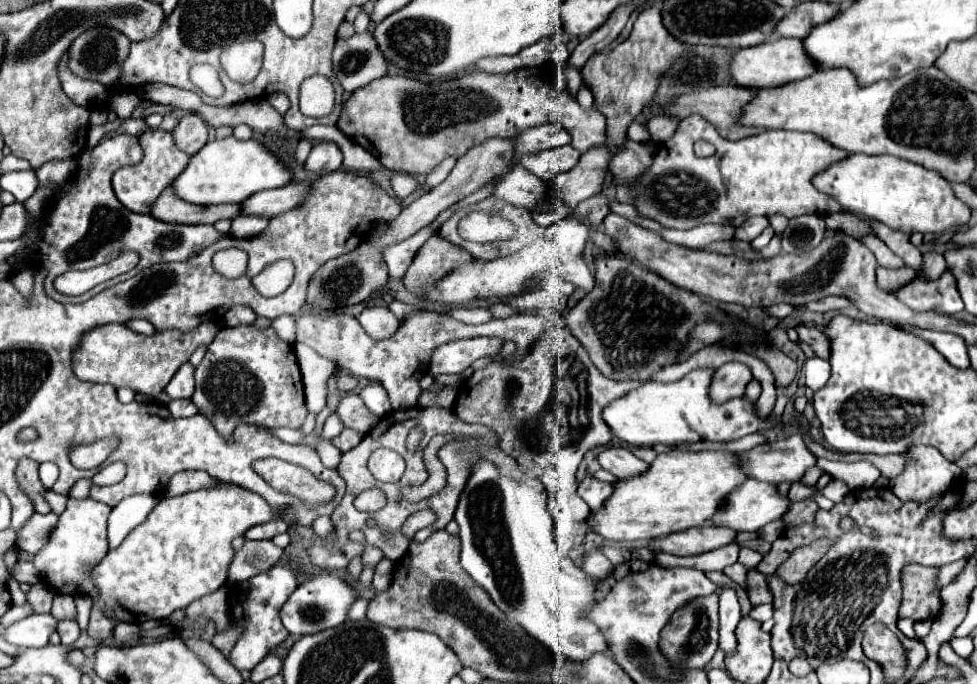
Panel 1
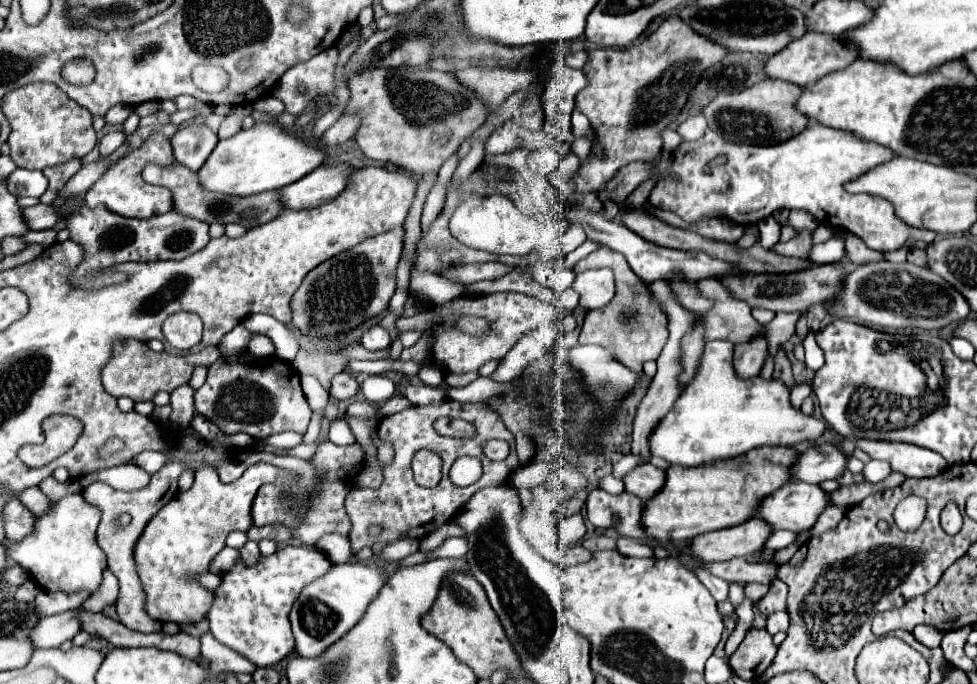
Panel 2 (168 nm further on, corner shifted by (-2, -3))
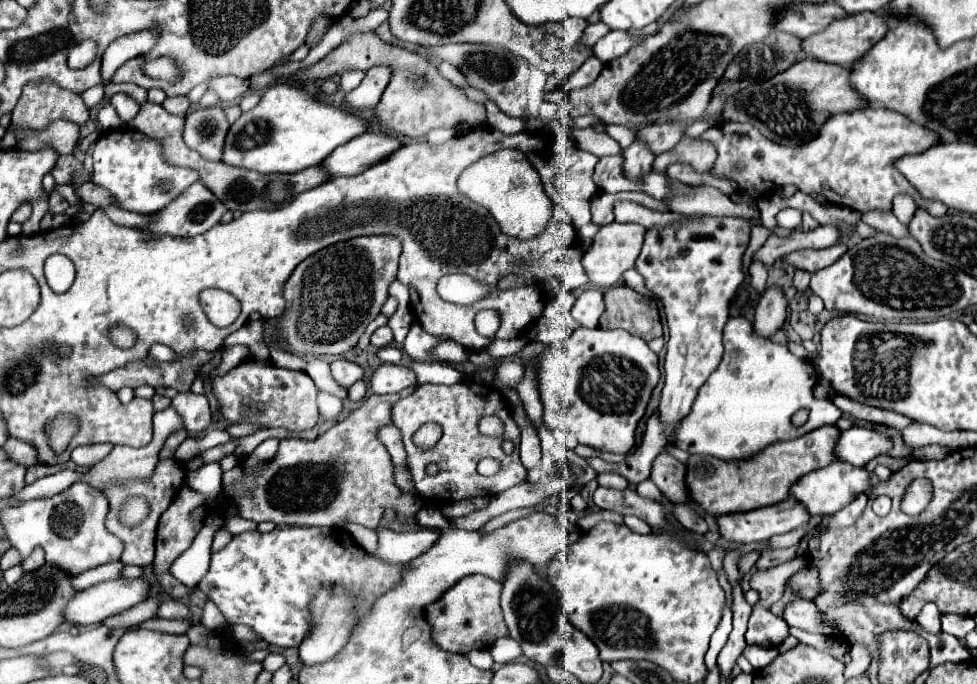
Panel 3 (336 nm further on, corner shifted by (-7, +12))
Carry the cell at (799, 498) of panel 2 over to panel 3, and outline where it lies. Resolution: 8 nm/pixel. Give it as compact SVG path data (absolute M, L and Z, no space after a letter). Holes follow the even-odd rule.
M835 461L829 467L807 473L801 481L795 483L795 487L791 489L791 495L797 501L801 501L811 515L819 515L819 513L833 515L835 511L847 507L857 495L867 493L869 487L871 487L871 473L865 467L855 467L847 461Z

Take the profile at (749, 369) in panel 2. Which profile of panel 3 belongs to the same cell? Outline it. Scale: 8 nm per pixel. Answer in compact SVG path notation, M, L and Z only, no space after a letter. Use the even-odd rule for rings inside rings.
M767 285L755 309L755 331L761 337L771 337L787 317L787 297L779 285Z

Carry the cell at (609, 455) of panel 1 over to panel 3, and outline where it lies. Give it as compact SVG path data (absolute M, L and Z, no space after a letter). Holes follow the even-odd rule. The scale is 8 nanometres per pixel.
M659 455L653 461L653 469L651 469L649 479L661 489L661 493L669 501L691 503L687 483L685 483L685 475L687 475L687 467L683 463L679 463L671 455Z

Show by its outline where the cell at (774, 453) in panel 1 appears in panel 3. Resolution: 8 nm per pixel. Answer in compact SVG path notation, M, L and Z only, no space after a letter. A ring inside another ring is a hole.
M859 425L841 433L835 453L841 461L849 461L851 465L865 465L877 455L887 453L891 447L893 443L887 433Z

